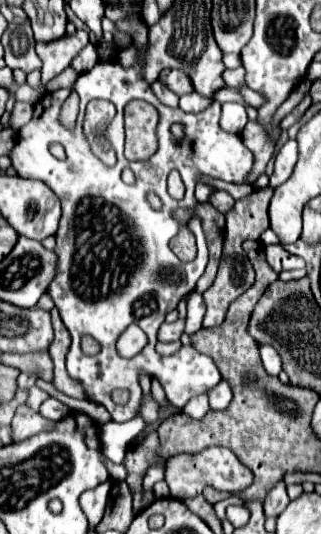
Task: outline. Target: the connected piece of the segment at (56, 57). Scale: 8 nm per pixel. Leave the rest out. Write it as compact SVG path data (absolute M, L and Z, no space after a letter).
M76 31L74 35L64 35L58 41L36 43L36 53L42 59L42 83L48 83L52 77L62 73L78 51L88 43L86 31Z

